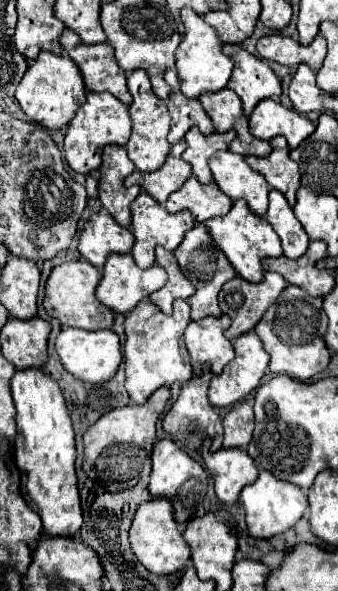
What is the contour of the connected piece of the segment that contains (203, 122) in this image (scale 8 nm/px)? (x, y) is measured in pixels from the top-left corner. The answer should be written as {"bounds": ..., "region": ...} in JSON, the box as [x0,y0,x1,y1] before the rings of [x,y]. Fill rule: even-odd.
{"bounds":[165,69,215,143],"region":[[[175,69],[165,71],[165,81],[171,87],[171,95],[167,101],[169,115],[171,115],[171,131],[167,137],[169,143],[177,143],[179,139],[183,139],[183,135],[191,127],[199,127],[199,131],[203,135],[211,135],[215,131],[211,117],[205,113],[205,109],[201,107],[201,103],[197,99],[189,99],[181,93],[179,77],[177,77]]]}

